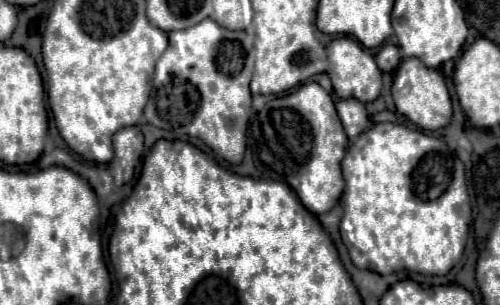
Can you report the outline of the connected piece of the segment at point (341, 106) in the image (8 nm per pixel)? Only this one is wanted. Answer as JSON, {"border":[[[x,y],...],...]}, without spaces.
{"border":[[[337,99],[337,113],[339,113],[339,119],[345,127],[345,133],[349,135],[351,141],[357,139],[357,135],[361,135],[367,125],[369,125],[369,115],[367,115],[367,109],[363,103],[357,103],[357,99]]]}

